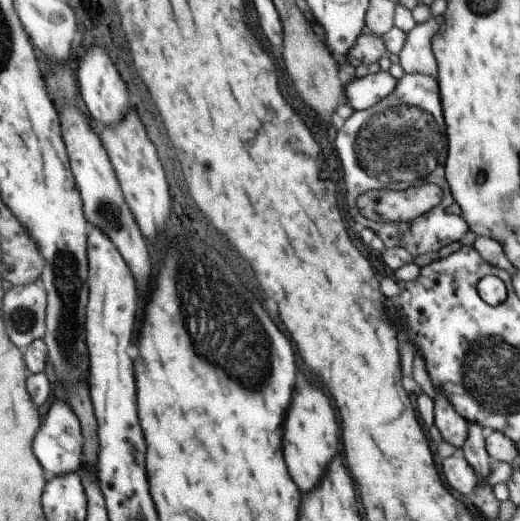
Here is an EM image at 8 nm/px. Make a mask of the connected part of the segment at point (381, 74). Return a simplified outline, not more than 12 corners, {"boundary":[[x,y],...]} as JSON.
{"boundary":[[372,69],[348,83],[348,105],[366,111],[388,97],[396,79]]}

